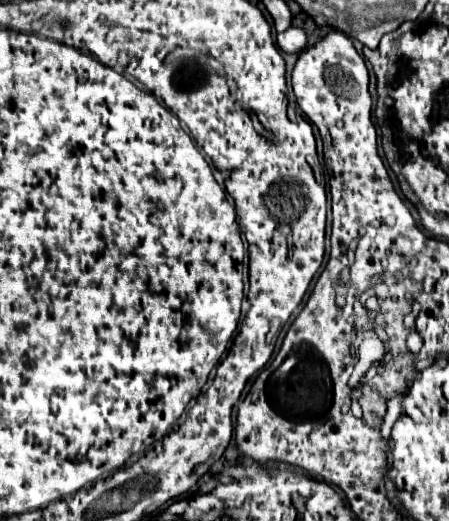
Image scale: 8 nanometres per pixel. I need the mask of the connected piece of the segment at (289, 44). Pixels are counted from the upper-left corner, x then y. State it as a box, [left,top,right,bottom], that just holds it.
[278,26,308,54]

